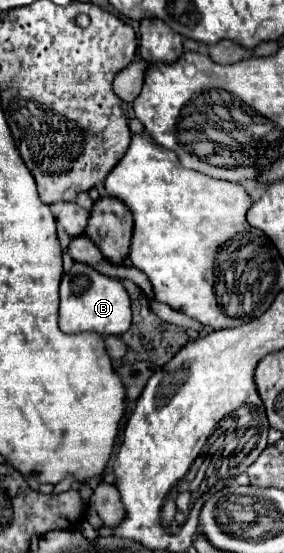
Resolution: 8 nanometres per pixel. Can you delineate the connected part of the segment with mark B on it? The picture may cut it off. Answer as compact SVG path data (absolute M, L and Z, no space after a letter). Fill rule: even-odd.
M74 264L60 282L60 330L66 334L98 332L120 336L130 328L130 298L116 278L102 276L92 266Z

